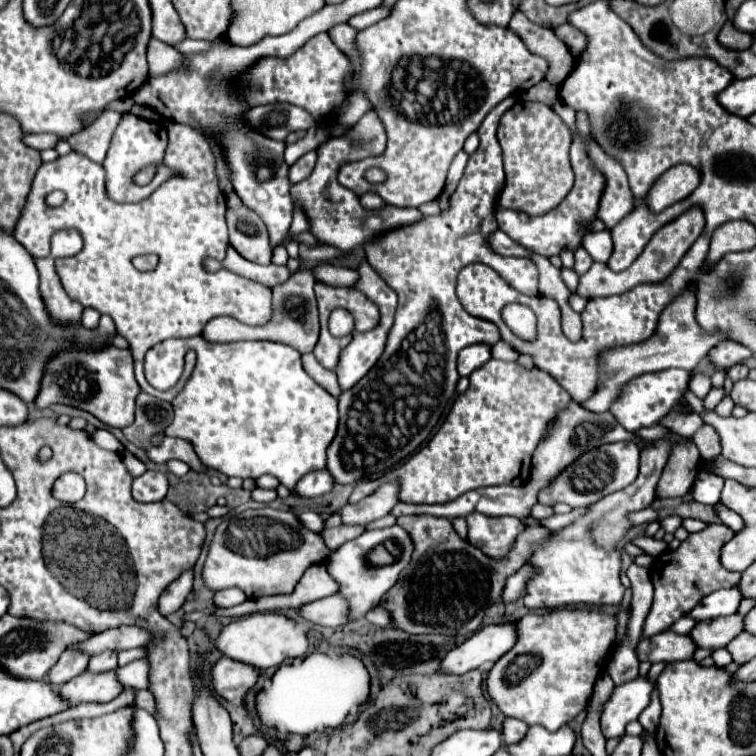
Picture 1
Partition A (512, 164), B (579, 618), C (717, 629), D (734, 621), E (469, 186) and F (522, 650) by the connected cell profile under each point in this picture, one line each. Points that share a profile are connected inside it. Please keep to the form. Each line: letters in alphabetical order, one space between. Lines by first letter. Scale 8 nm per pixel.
A
B F
C D
E

